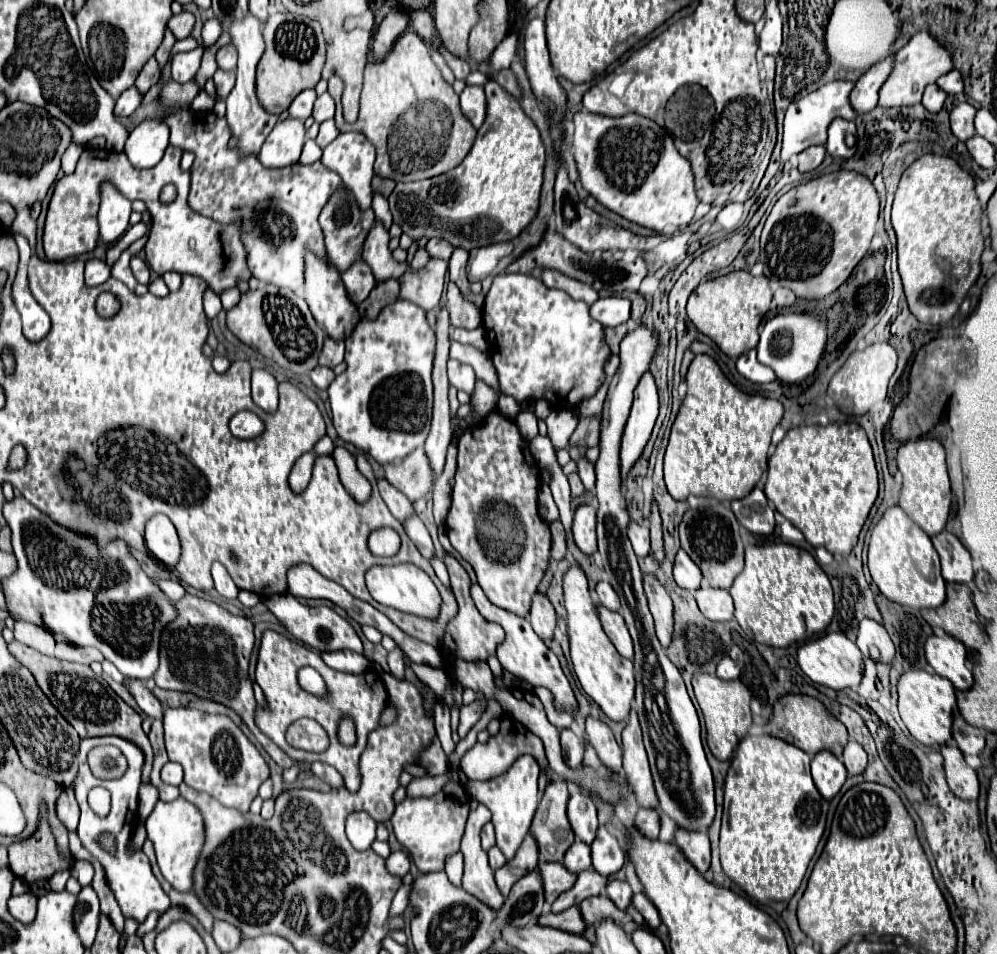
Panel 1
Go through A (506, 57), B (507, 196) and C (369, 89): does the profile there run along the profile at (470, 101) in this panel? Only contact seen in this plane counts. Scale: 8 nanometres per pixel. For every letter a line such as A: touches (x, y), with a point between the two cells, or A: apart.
A: apart
B: touches (487, 108)
C: touches (465, 115)

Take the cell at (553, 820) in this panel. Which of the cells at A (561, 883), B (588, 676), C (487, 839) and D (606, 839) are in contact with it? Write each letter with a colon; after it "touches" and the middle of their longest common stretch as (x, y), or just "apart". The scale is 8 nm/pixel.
A: touches (551, 861)
B: apart
C: apart
D: apart

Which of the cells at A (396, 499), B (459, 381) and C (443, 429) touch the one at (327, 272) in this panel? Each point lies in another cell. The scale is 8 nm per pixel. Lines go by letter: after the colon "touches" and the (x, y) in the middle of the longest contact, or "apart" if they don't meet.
A: apart
B: apart
C: apart

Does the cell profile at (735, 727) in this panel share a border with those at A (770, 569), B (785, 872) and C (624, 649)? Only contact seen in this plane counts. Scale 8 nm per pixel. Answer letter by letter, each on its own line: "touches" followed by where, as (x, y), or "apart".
A: apart
B: touches (733, 753)
C: apart

